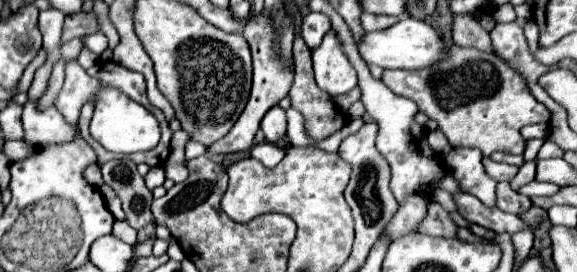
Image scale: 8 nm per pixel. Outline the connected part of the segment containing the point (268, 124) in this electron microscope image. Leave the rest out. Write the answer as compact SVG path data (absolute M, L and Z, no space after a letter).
M275 106L271 108L263 122L261 122L261 130L265 132L265 138L267 142L279 142L285 132L287 132L287 116L285 116L285 110L281 106Z

